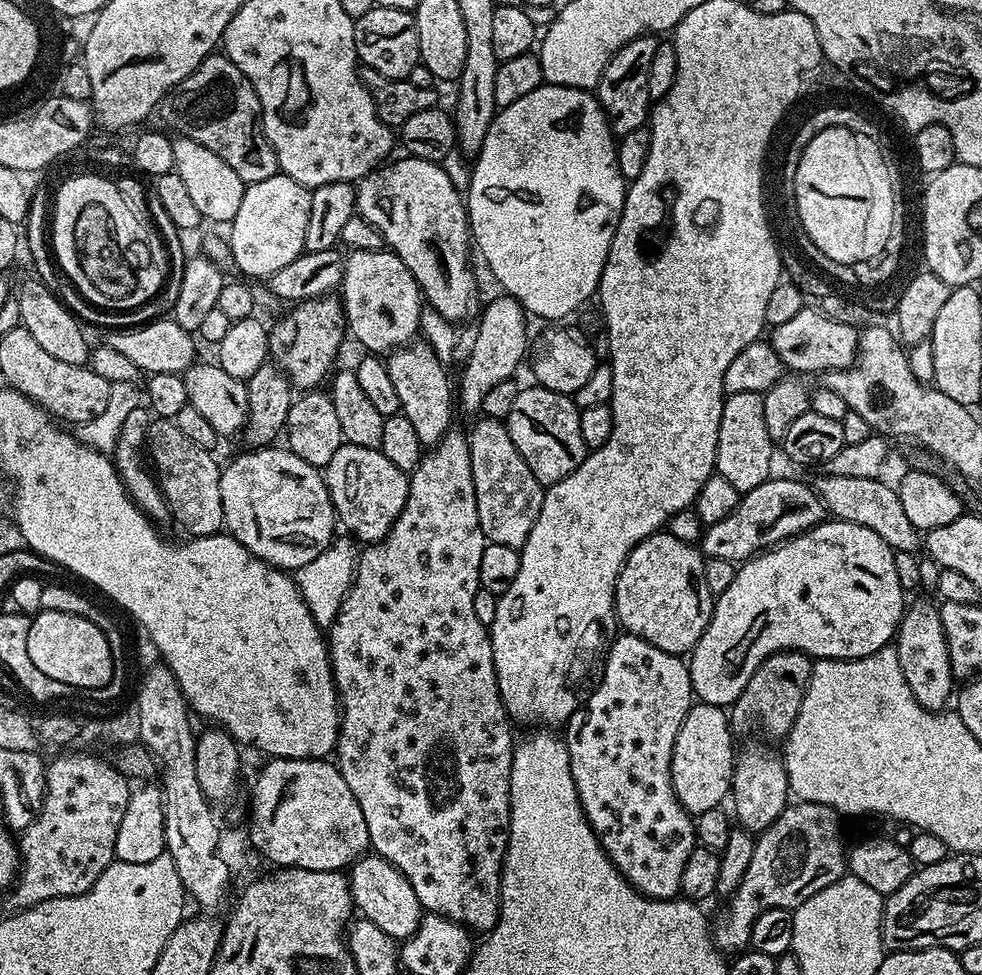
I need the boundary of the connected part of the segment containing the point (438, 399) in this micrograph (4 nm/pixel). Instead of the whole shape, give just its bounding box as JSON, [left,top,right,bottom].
[386,342,454,446]

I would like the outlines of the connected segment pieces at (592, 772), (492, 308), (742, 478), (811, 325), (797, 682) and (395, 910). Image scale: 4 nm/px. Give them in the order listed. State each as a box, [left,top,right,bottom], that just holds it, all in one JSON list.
[[566,634,698,900],[458,294,530,413],[716,392,774,493],[770,306,858,374],[730,652,813,741],[348,854,422,942]]

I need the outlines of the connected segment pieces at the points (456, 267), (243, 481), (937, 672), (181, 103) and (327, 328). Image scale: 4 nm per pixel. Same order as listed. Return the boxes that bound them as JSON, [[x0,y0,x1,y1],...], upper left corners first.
[[355,155,482,322],[220,446,338,570],[894,600,954,712],[158,54,277,186],[268,294,346,389]]

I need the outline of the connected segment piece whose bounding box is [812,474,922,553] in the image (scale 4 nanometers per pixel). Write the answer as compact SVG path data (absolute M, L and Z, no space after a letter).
M821 474L812 482L813 491L821 499L825 509L835 518L866 526L895 552L917 553L922 546L919 529L913 526L910 518L903 512L901 499L893 485L882 482L883 479L839 477Z

